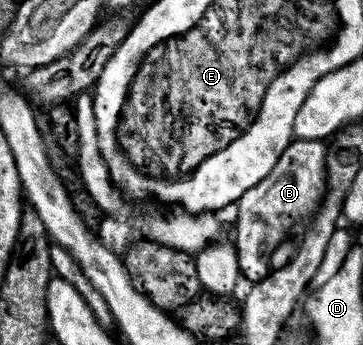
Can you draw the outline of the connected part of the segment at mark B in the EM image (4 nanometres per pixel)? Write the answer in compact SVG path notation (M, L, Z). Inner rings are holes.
M291 139L270 173L238 200L238 221L234 224L232 240L238 253L239 270L247 281L264 279L272 268L266 255L273 253L305 216L310 218L317 213L327 191L326 146L320 140Z

